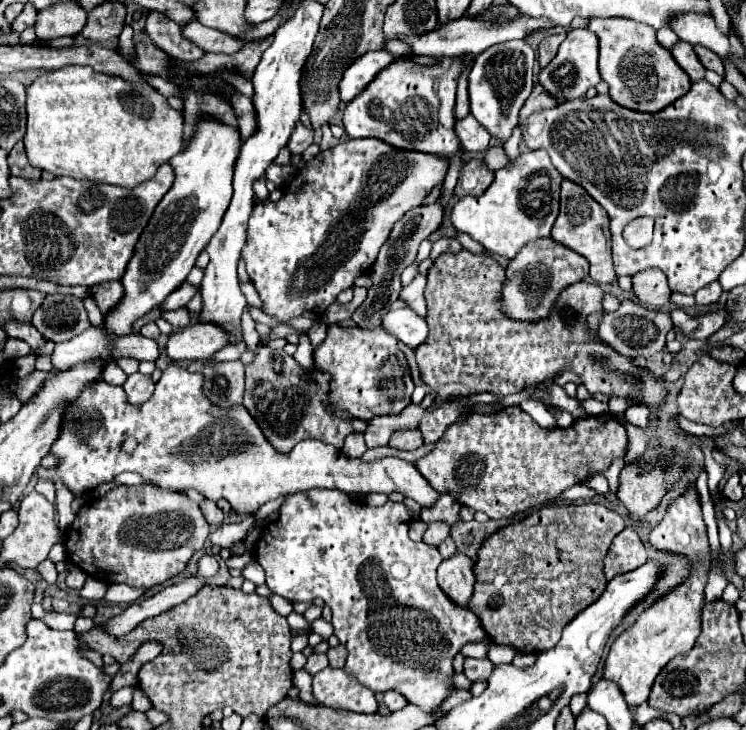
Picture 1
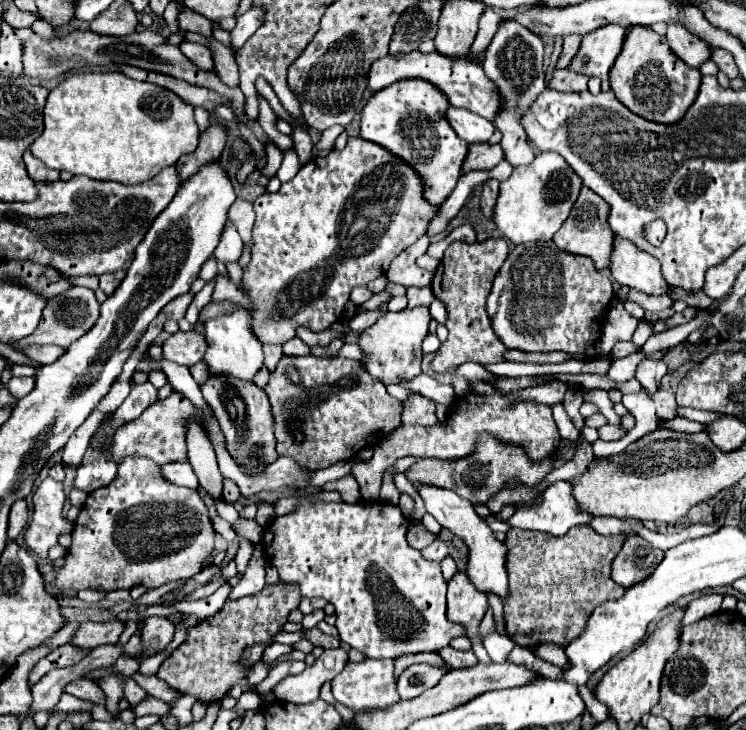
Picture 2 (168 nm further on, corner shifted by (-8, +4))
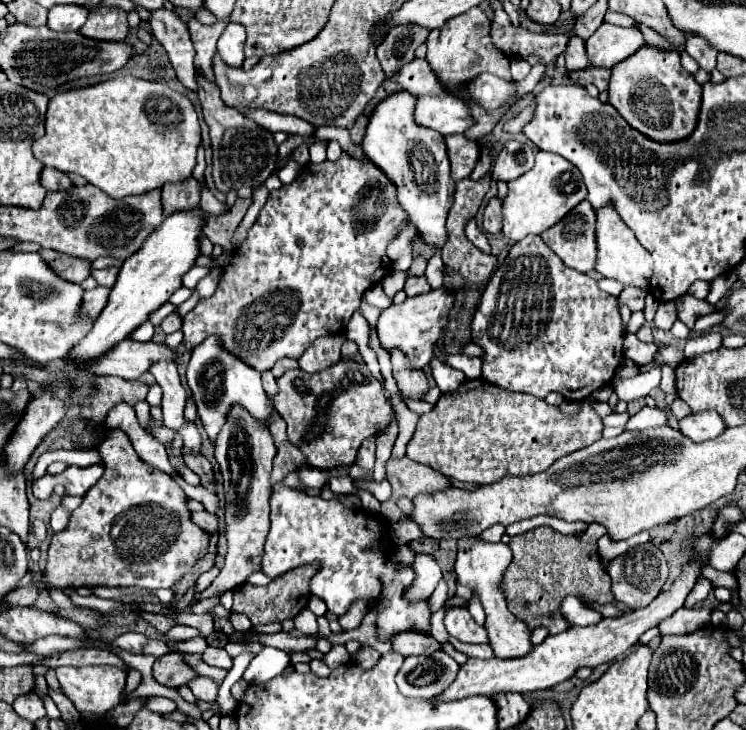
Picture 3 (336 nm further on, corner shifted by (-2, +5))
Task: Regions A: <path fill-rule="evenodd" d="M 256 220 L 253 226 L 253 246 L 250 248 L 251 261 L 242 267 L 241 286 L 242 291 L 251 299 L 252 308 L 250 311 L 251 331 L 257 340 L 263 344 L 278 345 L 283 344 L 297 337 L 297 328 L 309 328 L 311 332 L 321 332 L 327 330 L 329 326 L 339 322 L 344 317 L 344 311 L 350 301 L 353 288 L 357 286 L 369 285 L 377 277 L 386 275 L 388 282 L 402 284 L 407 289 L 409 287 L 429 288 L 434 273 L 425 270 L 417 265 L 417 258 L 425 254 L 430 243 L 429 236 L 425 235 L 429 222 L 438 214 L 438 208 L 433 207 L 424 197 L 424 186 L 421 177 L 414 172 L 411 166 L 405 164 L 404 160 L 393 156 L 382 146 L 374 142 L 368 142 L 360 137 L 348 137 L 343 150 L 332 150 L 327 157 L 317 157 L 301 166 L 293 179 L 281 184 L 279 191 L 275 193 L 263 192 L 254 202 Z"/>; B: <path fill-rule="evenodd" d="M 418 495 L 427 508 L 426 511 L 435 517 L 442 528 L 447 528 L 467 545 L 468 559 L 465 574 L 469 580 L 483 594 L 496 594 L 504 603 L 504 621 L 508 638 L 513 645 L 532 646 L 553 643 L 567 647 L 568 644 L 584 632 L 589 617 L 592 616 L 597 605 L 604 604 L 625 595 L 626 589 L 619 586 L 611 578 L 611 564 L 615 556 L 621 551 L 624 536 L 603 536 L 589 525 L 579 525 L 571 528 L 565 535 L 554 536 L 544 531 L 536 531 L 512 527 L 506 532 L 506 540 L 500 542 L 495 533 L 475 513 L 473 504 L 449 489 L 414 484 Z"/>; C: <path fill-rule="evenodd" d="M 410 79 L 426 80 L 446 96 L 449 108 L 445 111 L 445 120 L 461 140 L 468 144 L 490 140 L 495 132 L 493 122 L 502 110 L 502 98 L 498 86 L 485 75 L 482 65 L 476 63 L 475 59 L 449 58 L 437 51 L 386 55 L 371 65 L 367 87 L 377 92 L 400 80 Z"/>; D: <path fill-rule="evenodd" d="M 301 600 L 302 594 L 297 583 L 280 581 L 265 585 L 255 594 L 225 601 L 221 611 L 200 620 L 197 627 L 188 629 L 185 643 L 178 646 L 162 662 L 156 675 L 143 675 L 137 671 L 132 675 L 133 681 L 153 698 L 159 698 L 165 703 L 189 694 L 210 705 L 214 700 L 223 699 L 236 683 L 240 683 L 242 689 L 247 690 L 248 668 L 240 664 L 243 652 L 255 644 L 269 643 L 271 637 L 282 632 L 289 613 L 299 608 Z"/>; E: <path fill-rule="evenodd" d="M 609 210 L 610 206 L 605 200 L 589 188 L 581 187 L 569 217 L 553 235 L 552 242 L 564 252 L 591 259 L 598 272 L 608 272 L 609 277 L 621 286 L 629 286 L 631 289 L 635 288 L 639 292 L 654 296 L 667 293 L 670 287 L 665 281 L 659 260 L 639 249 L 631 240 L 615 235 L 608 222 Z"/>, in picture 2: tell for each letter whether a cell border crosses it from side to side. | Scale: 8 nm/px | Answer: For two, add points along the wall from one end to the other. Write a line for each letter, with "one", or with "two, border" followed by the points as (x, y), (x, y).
A: two, border (424, 235), (408, 245), (390, 263), (385, 272), (386, 274)
B: two, border (504, 543), (507, 551), (505, 570), (507, 572), (508, 589), (508, 595), (504, 603)
C: two, border (449, 105), (468, 109), (492, 122)
D: two, border (155, 675), (161, 677), (181, 695)
E: two, border (615, 235), (609, 255), (608, 271)

